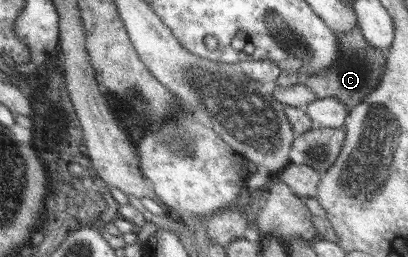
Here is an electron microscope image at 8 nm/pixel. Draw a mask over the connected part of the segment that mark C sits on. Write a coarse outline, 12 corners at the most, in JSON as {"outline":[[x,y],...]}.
{"outline":[[358,24],[335,31],[341,53],[302,84],[350,111],[377,88],[384,49]]}

